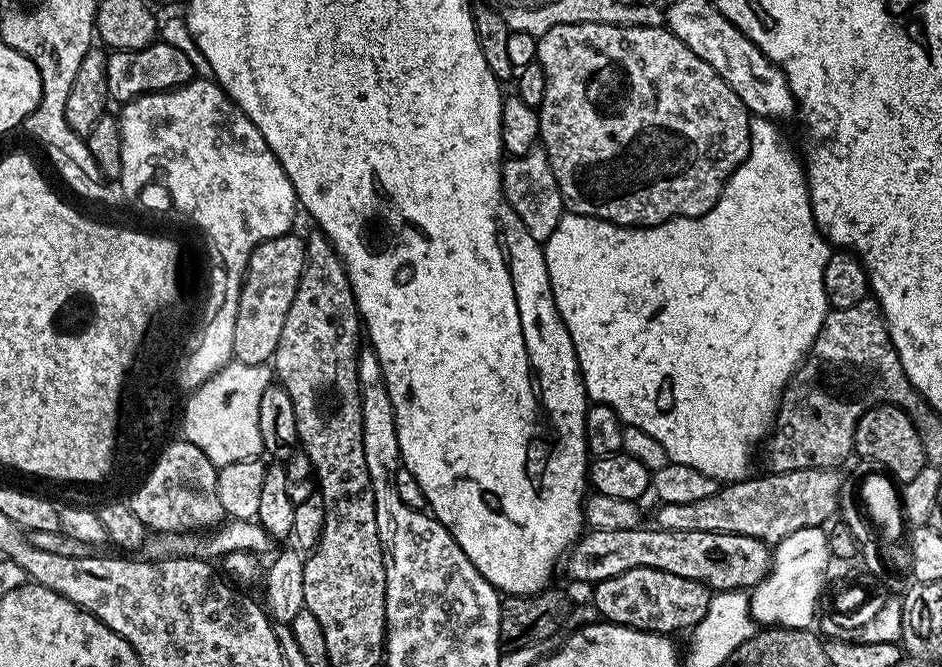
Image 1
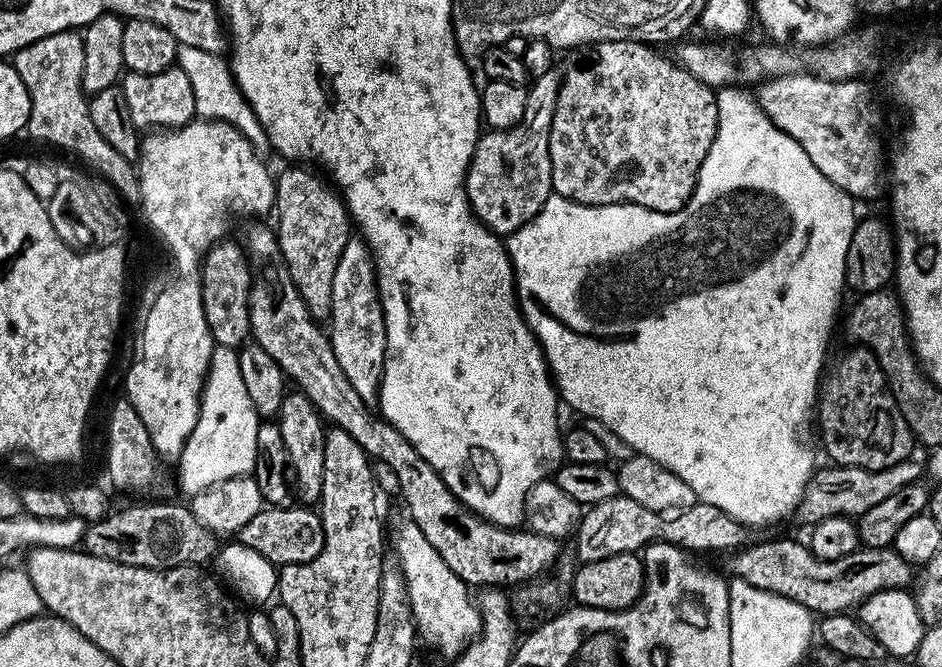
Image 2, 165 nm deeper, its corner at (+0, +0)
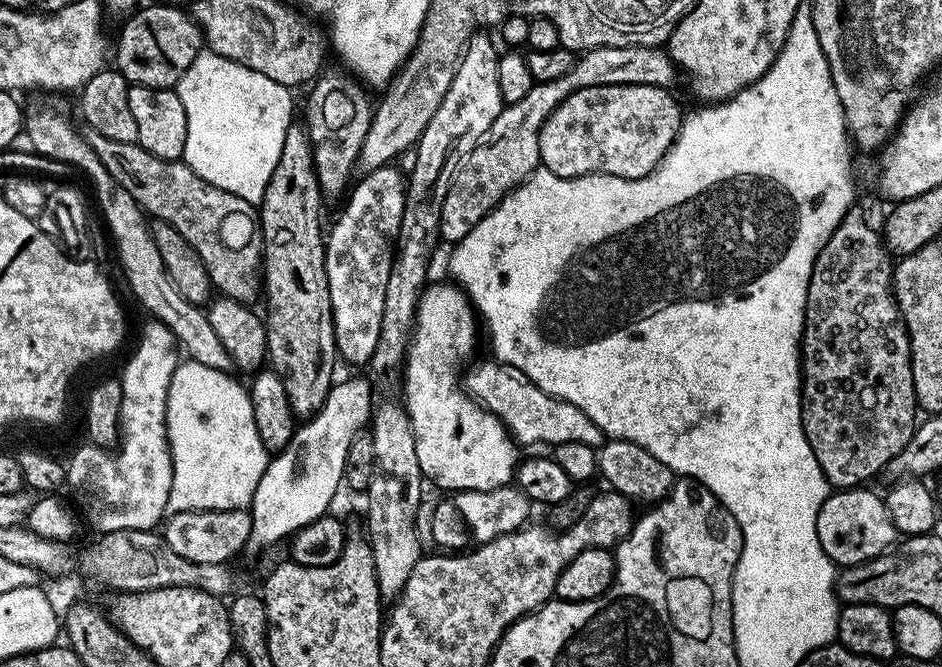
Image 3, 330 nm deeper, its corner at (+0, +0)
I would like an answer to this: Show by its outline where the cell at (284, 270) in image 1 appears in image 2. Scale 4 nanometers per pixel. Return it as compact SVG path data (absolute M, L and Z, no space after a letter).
M225 238L219 244L212 245L207 252L203 253L202 260L204 260L204 269L199 269L198 275L212 343L222 348L239 350L249 343L252 330L248 299L252 293L254 269L245 249L241 245L239 248L232 238Z

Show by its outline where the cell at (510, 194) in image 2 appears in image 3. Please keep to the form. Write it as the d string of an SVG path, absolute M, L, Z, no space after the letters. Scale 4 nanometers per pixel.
M618 42L614 46L589 48L581 55L584 56L581 60L579 57L573 63L572 69L569 72L562 74L562 78L554 78L554 82L546 82L545 84L536 83L530 90L530 94L526 94L526 98L505 106L498 114L497 120L493 122L488 132L485 133L484 139L462 161L460 168L453 174L442 205L440 240L444 242L449 240L449 245L455 246L459 240L466 238L466 234L470 234L472 227L483 216L490 214L490 210L494 210L500 205L502 198L509 196L530 173L541 167L540 131L546 122L546 118L550 118L552 111L570 94L574 94L583 88L588 88L591 84L597 84L598 86L642 86L645 84L646 86L671 89L676 76L678 77L678 69L673 64L672 57L668 55L663 47L651 48L650 45L644 43L648 42Z

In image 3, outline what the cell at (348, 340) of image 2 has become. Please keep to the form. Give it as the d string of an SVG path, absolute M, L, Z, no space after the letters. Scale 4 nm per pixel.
M396 166L374 168L367 173L365 180L357 179L351 185L340 221L329 231L324 246L324 269L332 303L332 324L336 328L336 351L341 361L367 365L375 352L382 327L382 312L385 309L386 282L389 281L393 252L402 226L402 214L406 187L406 176Z

